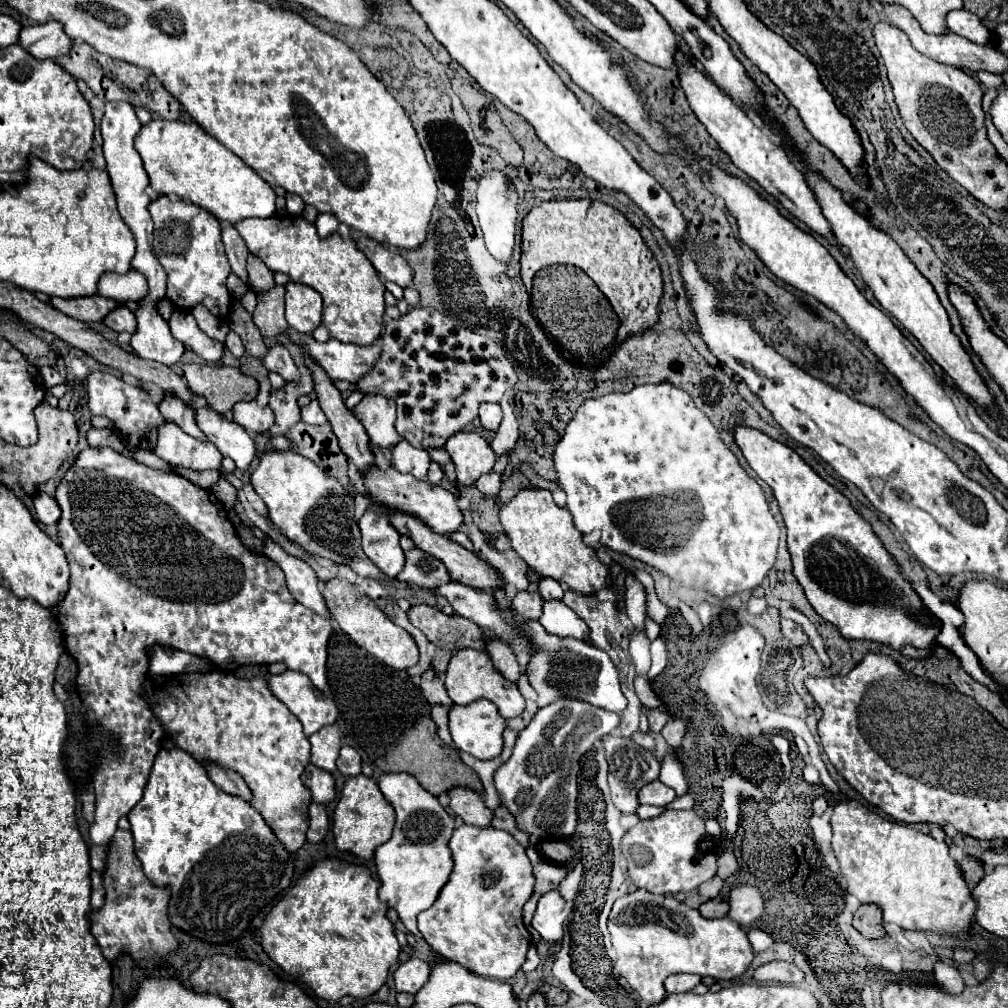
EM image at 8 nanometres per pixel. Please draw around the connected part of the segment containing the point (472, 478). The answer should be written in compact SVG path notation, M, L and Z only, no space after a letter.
M456 432L448 438L446 450L456 466L456 480L462 486L474 486L496 462L496 454L478 432Z

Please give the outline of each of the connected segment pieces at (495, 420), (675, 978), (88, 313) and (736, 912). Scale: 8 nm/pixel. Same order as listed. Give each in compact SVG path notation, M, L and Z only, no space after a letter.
M488 402L480 404L480 422L482 422L482 426L486 430L496 432L496 428L502 422L502 410L500 410L500 406L498 404L488 404Z
M672 974L664 982L668 994L674 994L674 992L690 992L696 984L700 984L700 976L696 976L696 974Z
M100 294L84 296L84 298L68 298L68 300L50 296L50 304L56 310L60 310L80 322L104 322L104 316L108 316L108 312L112 312L120 306L118 300L100 296Z
M748 884L732 888L726 900L730 904L728 916L740 926L750 926L764 912L764 900L758 888L748 886Z

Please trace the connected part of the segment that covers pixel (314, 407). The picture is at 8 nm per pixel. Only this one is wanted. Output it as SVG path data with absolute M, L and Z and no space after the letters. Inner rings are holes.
M316 398L308 406L302 408L302 420L308 422L308 424L326 424L328 422L326 414L322 412L322 408L320 408L320 404L318 404Z

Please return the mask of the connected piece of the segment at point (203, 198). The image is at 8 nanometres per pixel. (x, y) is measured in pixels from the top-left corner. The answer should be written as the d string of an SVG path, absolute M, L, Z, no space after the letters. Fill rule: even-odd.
M154 118L150 124L142 126L134 146L138 154L142 156L144 170L150 178L150 186L158 194L178 194L182 198L188 198L192 204L198 204L210 210L218 220L228 224L236 224L246 218L270 218L276 210L274 188L266 180L260 180L260 176L256 176L252 168L248 168L236 154L228 152L228 148L224 148L216 138L206 134L196 122Z

